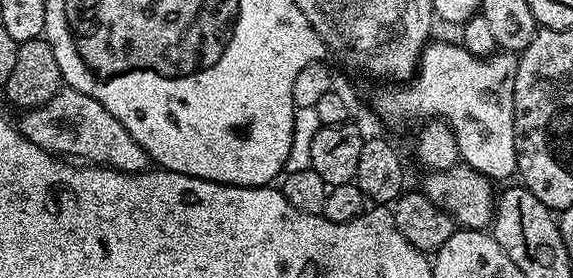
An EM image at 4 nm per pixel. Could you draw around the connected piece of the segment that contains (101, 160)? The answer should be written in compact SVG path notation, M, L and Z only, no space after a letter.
M62 86L51 101L41 107L28 108L22 115L25 116L19 122L21 134L54 157L114 167L129 175L136 175L150 166L151 160L143 145L139 145L139 141L135 141L135 137L131 137L131 133L127 133L127 129L123 129L123 125L95 101L95 97L87 97L87 93L79 93L74 87Z

